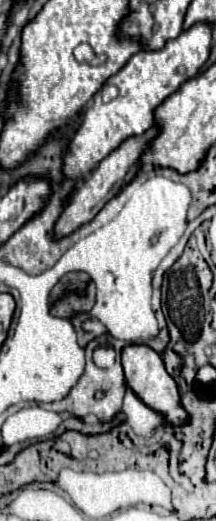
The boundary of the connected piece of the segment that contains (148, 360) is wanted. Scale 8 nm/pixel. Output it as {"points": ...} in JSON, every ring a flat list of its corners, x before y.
{"points":[[128,344,122,348,122,366,124,366,124,378,128,386,134,390,134,394,150,408,154,408,158,414,162,414,170,424,184,424,188,414,180,406,180,394,178,386,172,380,172,376,166,372,164,362,160,354,156,354,150,346,144,344]]}

